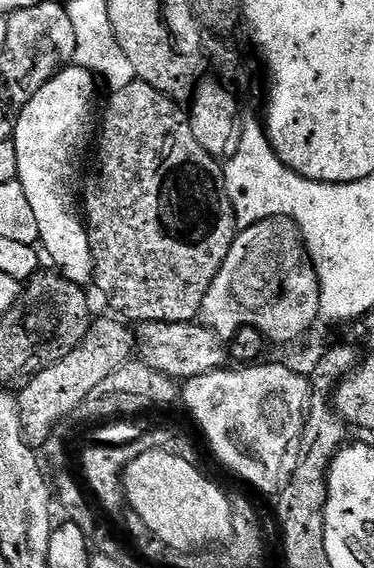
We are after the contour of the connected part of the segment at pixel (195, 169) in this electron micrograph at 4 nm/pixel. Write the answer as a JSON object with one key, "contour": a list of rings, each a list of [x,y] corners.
{"contour":[[[138,80],[130,82],[125,88],[114,91],[107,102],[107,111],[102,111],[103,131],[99,134],[99,167],[95,175],[87,182],[87,191],[82,191],[81,198],[85,203],[85,225],[89,236],[89,248],[93,252],[93,286],[107,297],[116,315],[130,320],[132,323],[141,322],[193,322],[199,317],[199,309],[217,276],[221,272],[221,264],[225,264],[225,256],[229,256],[229,248],[233,248],[237,223],[235,209],[229,200],[229,192],[225,184],[223,166],[220,159],[209,156],[201,144],[197,144],[197,136],[193,136],[191,120],[186,109],[183,110],[176,99],[168,94],[157,92],[153,84],[145,84]]]}

